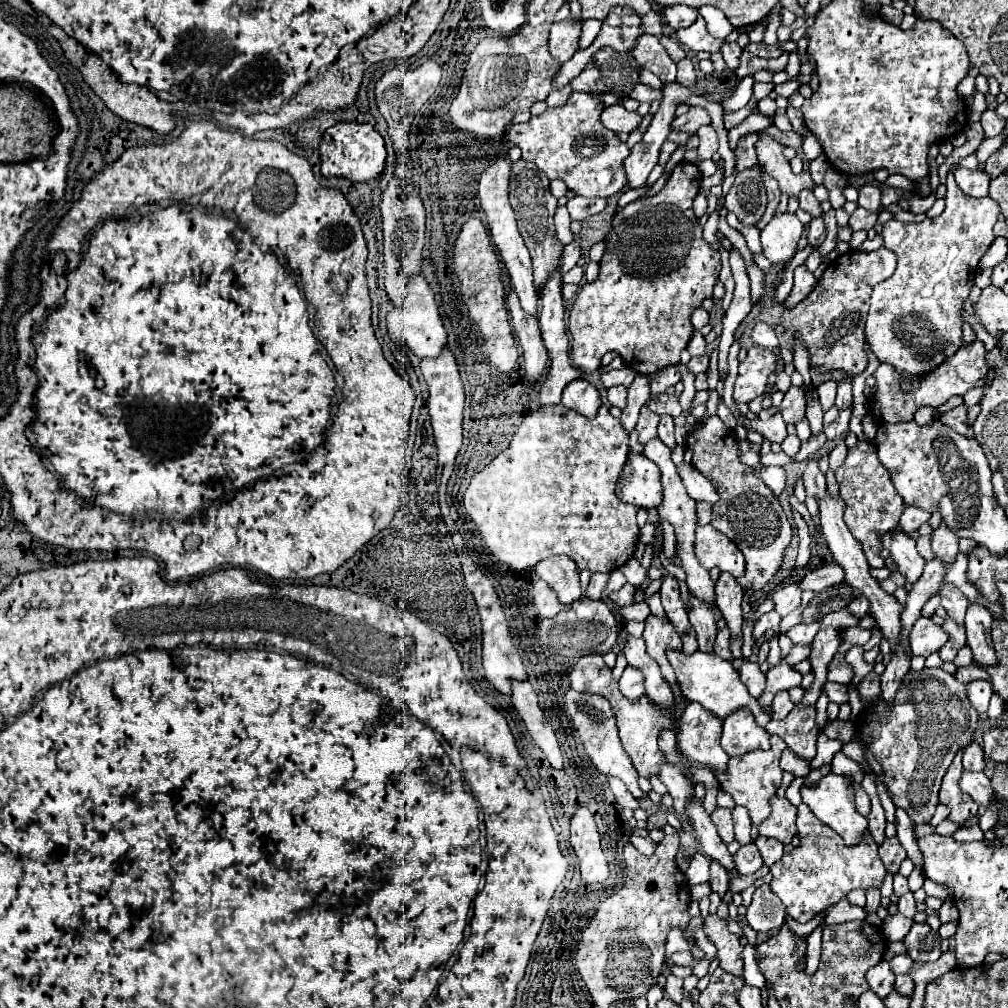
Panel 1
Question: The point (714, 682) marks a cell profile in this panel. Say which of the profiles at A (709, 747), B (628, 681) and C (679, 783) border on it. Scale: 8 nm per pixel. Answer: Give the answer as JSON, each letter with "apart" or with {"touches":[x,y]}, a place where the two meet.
{"A":{"touches":[706,709]},"B":"apart","C":"apart"}

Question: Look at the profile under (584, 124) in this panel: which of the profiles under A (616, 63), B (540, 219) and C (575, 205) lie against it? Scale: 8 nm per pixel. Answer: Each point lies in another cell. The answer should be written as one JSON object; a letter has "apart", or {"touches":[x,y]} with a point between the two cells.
{"A":{"touches":[585,92]},"B":{"touches":[536,167]},"C":{"touches":[591,196]}}

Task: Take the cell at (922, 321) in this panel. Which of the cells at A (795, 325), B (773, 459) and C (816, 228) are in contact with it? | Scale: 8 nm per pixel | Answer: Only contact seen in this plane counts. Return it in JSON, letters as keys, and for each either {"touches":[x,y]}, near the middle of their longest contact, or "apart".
{"A":{"touches":[876,284]},"B":"apart","C":"apart"}

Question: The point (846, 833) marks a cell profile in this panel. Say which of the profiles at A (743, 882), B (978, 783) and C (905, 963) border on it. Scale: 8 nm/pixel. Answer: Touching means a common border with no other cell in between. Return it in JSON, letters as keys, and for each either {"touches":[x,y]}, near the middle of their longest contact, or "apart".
{"A":"apart","B":"apart","C":"apart"}

